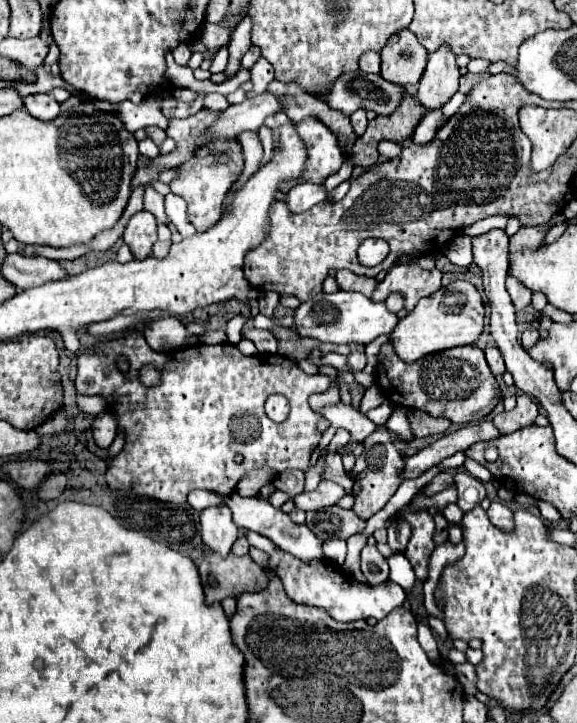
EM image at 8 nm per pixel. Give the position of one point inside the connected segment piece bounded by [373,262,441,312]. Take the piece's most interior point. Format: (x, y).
(411, 280)

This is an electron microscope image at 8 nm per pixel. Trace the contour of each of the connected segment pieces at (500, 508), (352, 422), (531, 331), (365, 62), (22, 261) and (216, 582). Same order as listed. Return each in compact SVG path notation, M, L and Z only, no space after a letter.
M491 502L489 510L489 520L497 526L497 528L503 528L503 530L511 530L513 528L513 512L501 504L501 502Z
M345 404L325 406L319 412L329 420L330 426L323 432L321 442L315 450L315 454L313 454L313 464L311 465L316 464L320 451L326 447L328 433L330 433L330 429L334 429L334 426L335 428L345 428L351 434L351 438L353 438L353 456L359 456L363 452L361 442L365 440L365 436L369 436L375 430L375 424L367 416L361 416L359 410L355 410L353 406L345 406Z
M529 326L529 328L521 334L521 344L523 344L525 350L529 350L537 340L539 340L539 332L537 332L535 326Z
M369 50L369 54L361 54L361 58L359 58L359 68L361 68L363 72L379 74L379 52Z
M7 254L1 264L1 276L15 284L19 290L27 290L47 280L61 280L67 276L67 272L55 260Z
M209 552L199 562L201 584L205 590L205 602L221 602L227 596L239 596L243 592L259 592L267 586L267 572L257 566L251 556L233 556L221 558L215 552Z

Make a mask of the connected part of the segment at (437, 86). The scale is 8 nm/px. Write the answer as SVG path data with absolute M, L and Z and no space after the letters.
M439 46L437 52L429 54L427 68L419 80L417 100L427 110L441 108L457 92L459 76L457 56L447 46Z

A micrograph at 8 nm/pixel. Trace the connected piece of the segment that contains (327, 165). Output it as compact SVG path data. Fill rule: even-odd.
M317 118L301 120L295 126L309 150L309 160L305 164L301 180L321 184L327 176L335 174L345 160L343 152L339 150L337 136L327 130L327 126L321 124Z

